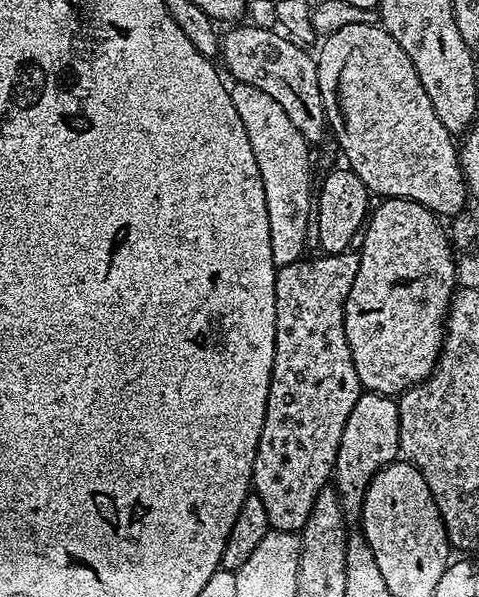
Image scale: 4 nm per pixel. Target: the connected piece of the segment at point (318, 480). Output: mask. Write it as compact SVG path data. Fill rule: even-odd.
M354 251L317 256L311 261L303 259L283 265L274 274L276 343L264 427L260 431L260 443L254 460L252 489L260 503L264 503L264 511L268 511L271 530L279 533L297 534L304 523L308 523L316 495L331 484L340 435L344 435L344 423L348 423L348 415L352 415L352 407L356 407L356 399L364 391L356 375L352 351L342 326L342 308L346 306L352 283L356 283L360 259Z

